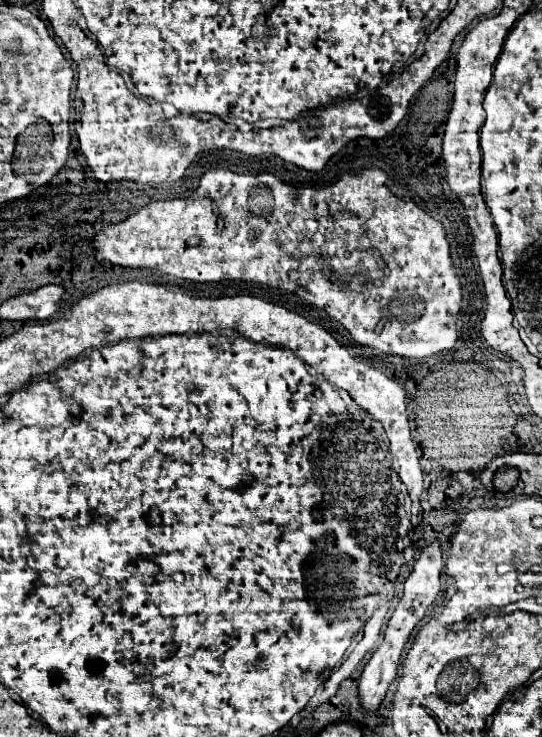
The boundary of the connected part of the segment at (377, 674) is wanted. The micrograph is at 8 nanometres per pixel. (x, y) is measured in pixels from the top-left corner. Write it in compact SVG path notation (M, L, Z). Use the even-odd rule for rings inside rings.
M431 543L429 547L423 549L421 557L417 559L415 567L413 567L413 573L409 575L409 579L405 581L405 593L393 613L393 617L389 619L387 623L387 629L385 629L385 639L381 641L381 645L377 647L377 651L371 655L369 663L365 665L361 677L359 677L359 701L361 701L361 707L365 711L377 711L381 701L385 699L385 693L391 685L391 681L395 679L397 675L397 665L399 665L399 657L401 657L401 651L403 651L403 645L407 643L413 627L425 617L425 611L427 607L437 599L439 595L439 587L441 587L441 569L443 569L443 555L441 555L441 547L439 543Z

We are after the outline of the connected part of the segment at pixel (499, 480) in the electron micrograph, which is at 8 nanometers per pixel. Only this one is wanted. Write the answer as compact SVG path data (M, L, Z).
M499 467L499 471L493 477L493 487L495 491L507 493L515 487L517 481L519 481L519 471L515 471L515 467Z

